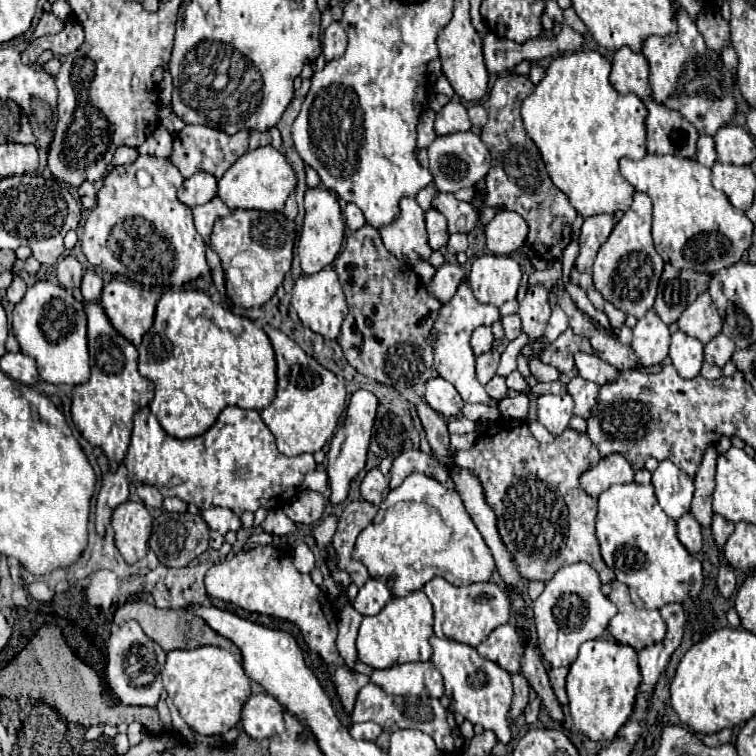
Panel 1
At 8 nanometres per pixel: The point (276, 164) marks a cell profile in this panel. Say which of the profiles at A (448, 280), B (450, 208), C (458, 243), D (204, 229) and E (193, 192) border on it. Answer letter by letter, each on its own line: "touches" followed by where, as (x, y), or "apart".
A: apart
B: apart
C: apart
D: touches (224, 202)
E: touches (217, 187)

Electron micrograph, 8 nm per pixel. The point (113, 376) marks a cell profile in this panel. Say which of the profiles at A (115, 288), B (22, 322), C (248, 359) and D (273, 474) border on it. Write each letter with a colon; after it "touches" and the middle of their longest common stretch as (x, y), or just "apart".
A: touches (116, 328)
B: touches (87, 346)
C: touches (145, 377)
D: touches (131, 431)

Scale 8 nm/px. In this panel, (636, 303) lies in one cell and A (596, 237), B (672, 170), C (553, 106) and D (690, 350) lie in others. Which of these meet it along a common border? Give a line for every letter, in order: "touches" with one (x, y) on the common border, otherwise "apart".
A: touches (600, 247)
B: touches (651, 225)
C: touches (631, 202)
D: apart

